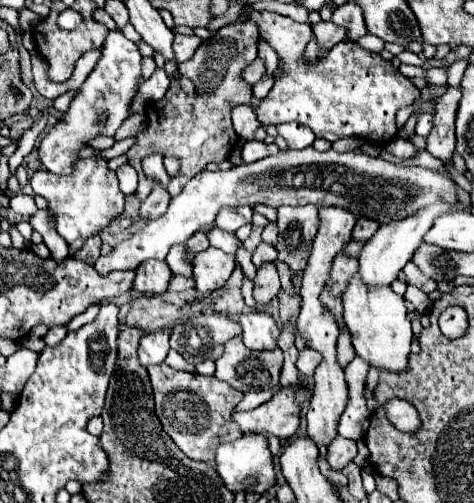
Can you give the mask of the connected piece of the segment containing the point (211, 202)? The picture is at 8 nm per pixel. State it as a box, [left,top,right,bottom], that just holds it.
[93,146,457,276]

